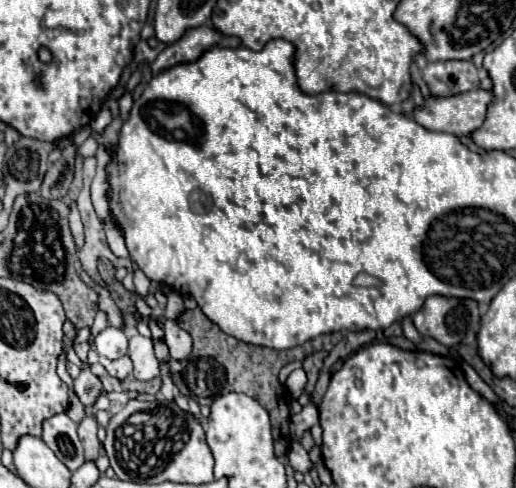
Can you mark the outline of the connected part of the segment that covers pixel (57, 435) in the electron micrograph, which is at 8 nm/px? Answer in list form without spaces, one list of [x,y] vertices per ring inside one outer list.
[[[67,413],[53,415],[53,419],[43,423],[43,441],[71,471],[81,467],[85,461],[83,445],[77,437],[77,423],[73,423]]]

